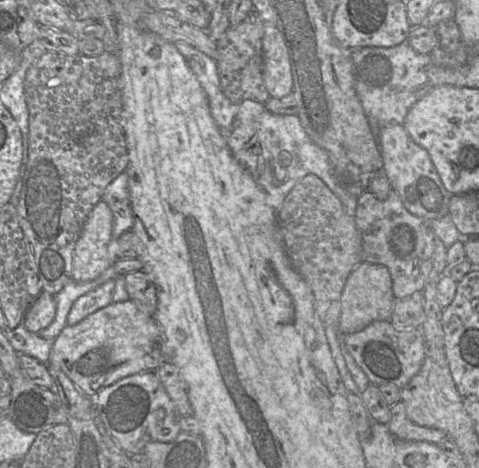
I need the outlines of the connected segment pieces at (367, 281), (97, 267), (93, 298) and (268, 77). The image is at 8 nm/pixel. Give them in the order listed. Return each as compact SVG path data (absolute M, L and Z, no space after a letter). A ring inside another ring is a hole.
M362 261L350 273L341 295L339 329L342 336L360 331L374 321L390 321L395 299L388 268Z
M101 200L95 205L84 223L80 237L76 243L72 266L73 281L78 283L92 281L110 267L107 248L112 237L112 229L113 213L109 205L104 200Z
M115 279L109 280L76 299L67 315L67 325L75 325L88 315L109 305L112 302L114 288Z
M264 22L263 81L271 98L282 98L293 91L293 78L287 47L273 23Z

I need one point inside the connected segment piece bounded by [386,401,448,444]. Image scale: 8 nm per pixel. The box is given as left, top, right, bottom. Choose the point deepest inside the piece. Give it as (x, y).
(400, 425)

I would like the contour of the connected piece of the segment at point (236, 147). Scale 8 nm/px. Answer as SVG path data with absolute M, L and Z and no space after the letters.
M184 41L173 44L185 58L204 90L211 116L233 157L250 173L275 213L293 187L304 176L313 174L341 200L346 213L355 218L357 199L337 183L328 152L310 139L297 115L276 115L271 113L265 104L251 100L241 103L230 101L221 90L216 61Z

